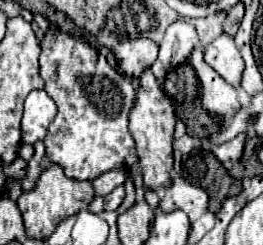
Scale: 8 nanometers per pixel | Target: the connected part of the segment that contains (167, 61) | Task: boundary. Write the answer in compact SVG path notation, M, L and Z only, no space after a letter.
M174 22L166 30L164 40L160 44L160 50L158 50L158 58L150 66L150 70L154 72L154 76L160 84L166 80L166 74L170 70L178 68L180 64L184 64L190 58L190 52L192 52L196 42L198 42L196 30L188 22Z

